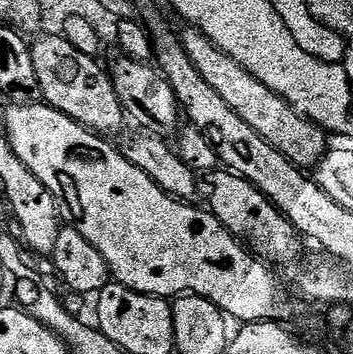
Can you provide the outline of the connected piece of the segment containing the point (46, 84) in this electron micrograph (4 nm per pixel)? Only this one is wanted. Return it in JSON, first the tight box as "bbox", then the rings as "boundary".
{"bbox":[30,35,128,135],"boundary":[[[65,35],[42,37],[31,44],[30,50],[32,67],[36,67],[36,80],[40,83],[45,104],[99,135],[111,135],[122,124],[127,124],[128,114],[116,95],[114,78],[107,70],[106,73],[102,70],[98,57],[89,57],[84,55],[84,51],[76,51]]]}

